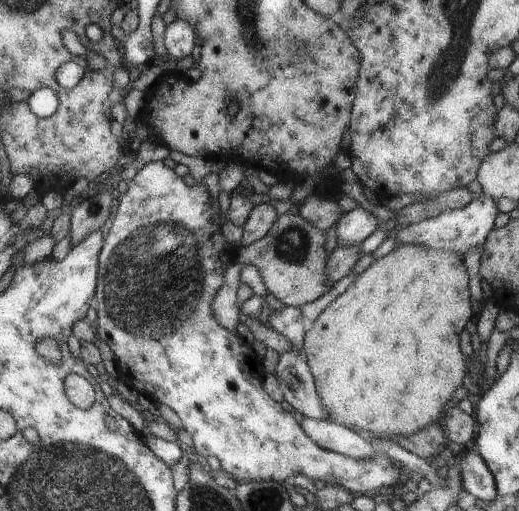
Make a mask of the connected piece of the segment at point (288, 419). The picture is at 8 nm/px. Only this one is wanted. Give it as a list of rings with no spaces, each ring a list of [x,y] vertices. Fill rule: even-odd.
[[[150,161],[142,166],[132,179],[127,181],[126,191],[118,196],[116,206],[116,214],[114,220],[110,224],[108,234],[104,239],[102,248],[97,256],[97,279],[95,291],[93,294],[93,305],[97,312],[96,317],[96,335],[102,342],[105,342],[110,350],[112,350],[116,374],[119,380],[126,383],[128,387],[135,389],[141,396],[152,399],[156,405],[166,405],[173,410],[177,417],[181,420],[184,430],[190,434],[195,452],[202,460],[206,456],[216,456],[219,460],[221,469],[228,474],[232,474],[238,482],[251,480],[271,480],[277,483],[283,482],[288,484],[290,478],[296,474],[304,474],[312,480],[320,480],[325,485],[336,485],[345,488],[356,494],[368,494],[370,490],[376,488],[391,487],[397,488],[400,474],[404,471],[400,466],[393,463],[385,454],[374,453],[370,458],[352,458],[334,451],[320,448],[314,444],[300,425],[294,419],[292,412],[284,411],[280,407],[280,403],[272,400],[268,393],[263,389],[262,381],[264,378],[264,370],[262,368],[261,359],[258,358],[251,345],[244,341],[236,332],[229,331],[221,327],[211,311],[211,302],[218,289],[223,283],[223,272],[228,265],[235,262],[236,248],[229,245],[224,239],[221,232],[221,225],[212,222],[213,217],[216,218],[219,213],[218,202],[214,202],[210,198],[208,189],[204,183],[196,183],[188,185],[182,177],[178,177],[172,169],[162,165],[160,161]]]

